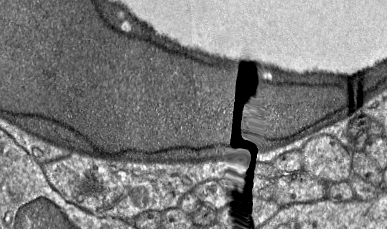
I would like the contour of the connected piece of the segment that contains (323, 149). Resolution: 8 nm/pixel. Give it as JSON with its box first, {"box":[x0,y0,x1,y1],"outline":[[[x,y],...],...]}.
{"box":[300,136,353,184],"outline":[[[332,136],[311,139],[300,152],[303,171],[326,184],[348,181],[353,175],[352,151]]]}

